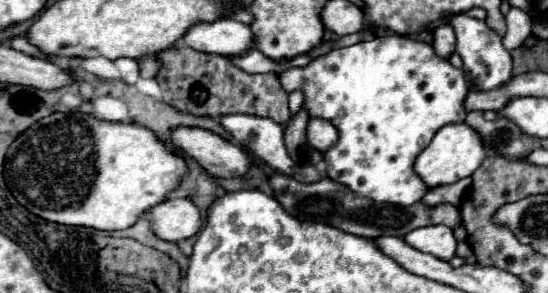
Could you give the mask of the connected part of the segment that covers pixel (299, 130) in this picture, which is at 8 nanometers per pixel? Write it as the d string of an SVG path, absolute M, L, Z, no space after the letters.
M302 106L296 116L292 116L286 124L286 148L288 154L298 164L318 164L322 154L314 150L306 140L306 126L310 122L308 110Z

